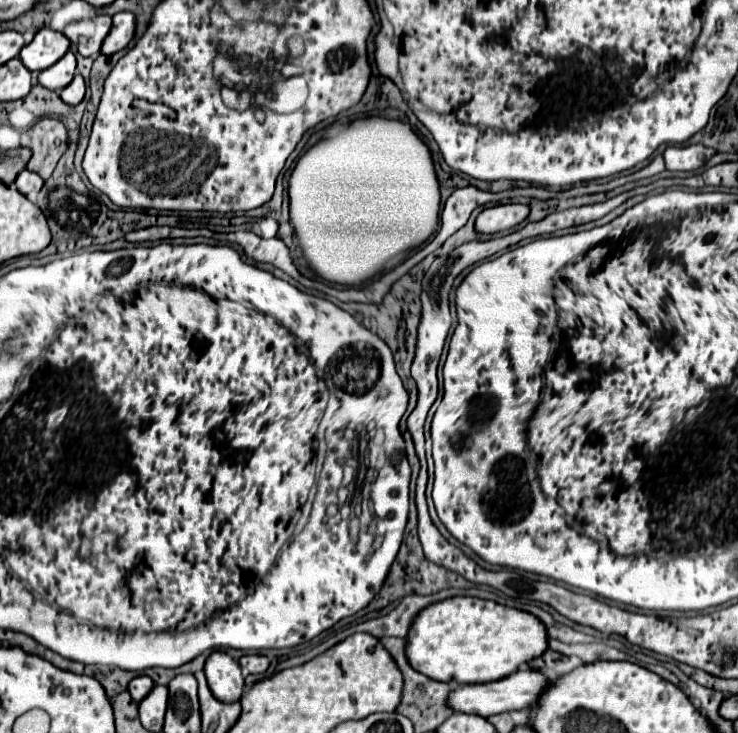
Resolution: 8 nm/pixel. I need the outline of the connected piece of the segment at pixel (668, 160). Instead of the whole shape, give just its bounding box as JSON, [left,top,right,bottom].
[663,144,715,172]

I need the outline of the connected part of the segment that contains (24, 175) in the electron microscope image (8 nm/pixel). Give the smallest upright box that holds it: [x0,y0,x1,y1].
[15,170,43,198]

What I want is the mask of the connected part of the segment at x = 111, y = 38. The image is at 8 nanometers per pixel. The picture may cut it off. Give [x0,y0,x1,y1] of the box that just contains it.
[101,12,135,54]

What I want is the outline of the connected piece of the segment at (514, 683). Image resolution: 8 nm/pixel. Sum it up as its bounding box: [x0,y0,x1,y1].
[447,670,547,716]

